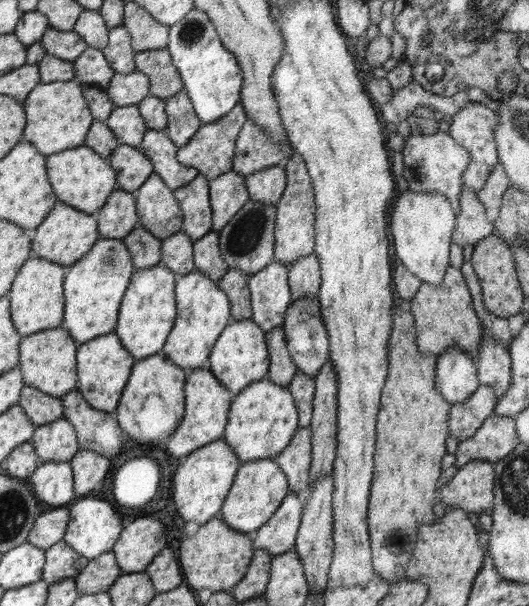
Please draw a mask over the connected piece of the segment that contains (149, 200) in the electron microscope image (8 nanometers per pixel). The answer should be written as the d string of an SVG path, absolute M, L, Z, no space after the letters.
M150 174L134 196L139 223L152 235L163 240L182 230L182 210L159 175Z

